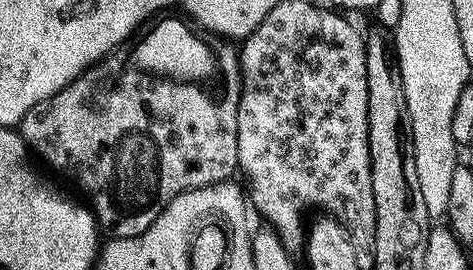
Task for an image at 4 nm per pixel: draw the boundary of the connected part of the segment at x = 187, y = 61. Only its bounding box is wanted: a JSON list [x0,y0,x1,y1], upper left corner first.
[19,17,241,239]

